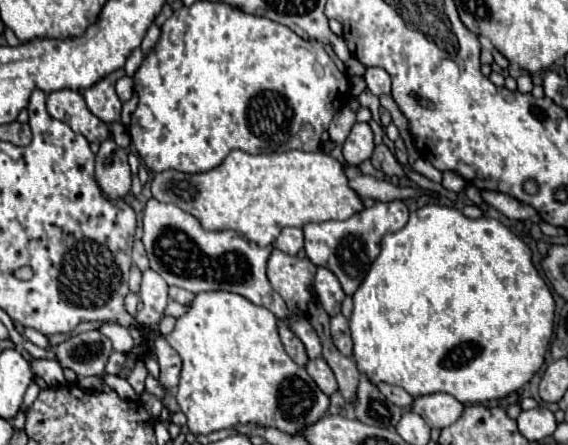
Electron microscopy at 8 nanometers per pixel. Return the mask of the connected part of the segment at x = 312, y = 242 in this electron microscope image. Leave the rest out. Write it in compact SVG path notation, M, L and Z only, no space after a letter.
M393 200L393 202L377 202L375 206L365 208L363 212L359 212L343 222L327 220L327 222L319 222L319 224L307 224L303 228L307 258L315 266L329 268L341 282L345 294L351 296L359 288L363 278L367 276L371 262L377 258L377 254L381 250L379 244L381 244L383 234L401 230L407 224L407 214L409 214L407 206L401 200Z

